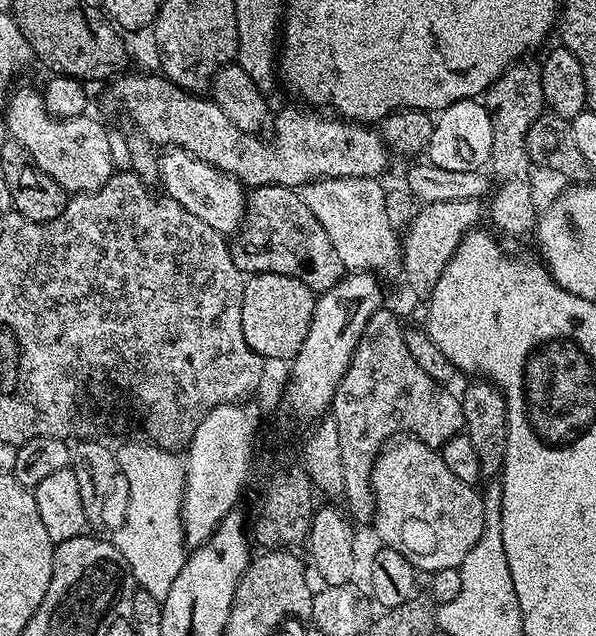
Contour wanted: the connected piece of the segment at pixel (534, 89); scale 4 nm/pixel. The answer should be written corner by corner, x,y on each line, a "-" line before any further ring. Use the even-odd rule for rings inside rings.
529,59
514,61
485,90
483,104
493,128
492,172
502,177
502,181
496,182
491,193
493,202
489,205
489,217
505,233
525,233
528,229
530,232
539,216
539,206
533,202
533,185
529,182
528,169
531,169
531,162
527,136
530,126
542,116
546,104
540,68
536,64
532,65

